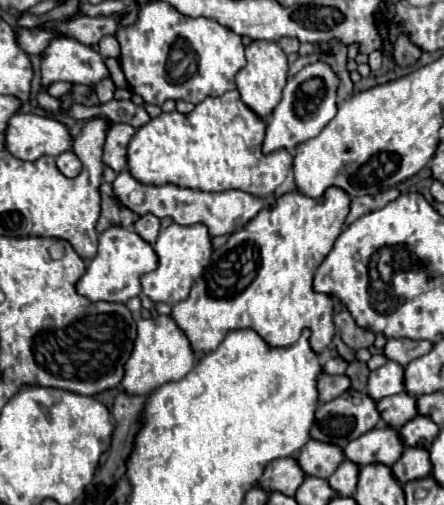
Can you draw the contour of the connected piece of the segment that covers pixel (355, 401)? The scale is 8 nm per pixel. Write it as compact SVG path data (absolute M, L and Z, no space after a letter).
M349 389L347 393L339 395L337 399L323 403L315 409L315 421L311 427L311 439L321 441L321 443L333 443L337 447L345 447L349 441L361 437L363 433L371 431L381 423L381 417L375 409L375 401L369 399L365 393Z

